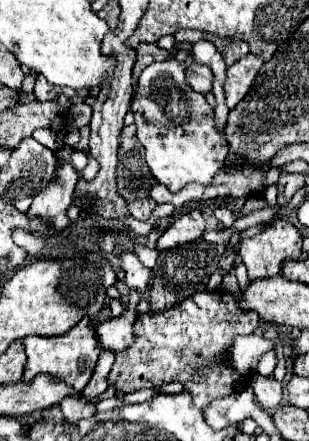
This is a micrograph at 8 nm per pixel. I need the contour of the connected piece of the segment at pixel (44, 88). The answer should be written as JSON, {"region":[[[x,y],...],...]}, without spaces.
{"region":[[[40,73],[40,75],[38,75],[38,79],[36,79],[36,85],[34,85],[34,95],[36,95],[36,99],[40,99],[40,101],[56,99],[56,95],[58,95],[58,93],[66,93],[68,97],[78,95],[74,89],[56,89],[56,85],[48,83],[48,81],[44,79],[44,75]]]}

